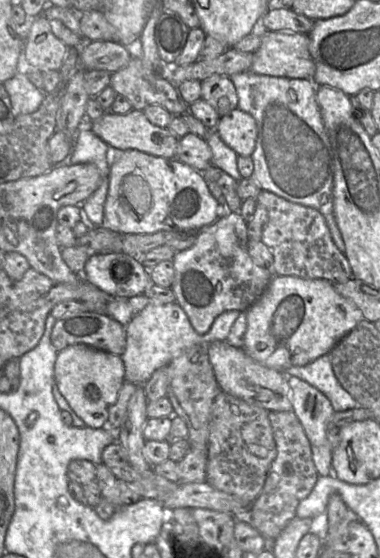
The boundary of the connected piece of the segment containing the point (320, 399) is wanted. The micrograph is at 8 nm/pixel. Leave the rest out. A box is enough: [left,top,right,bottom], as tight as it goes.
[287,376,335,476]

